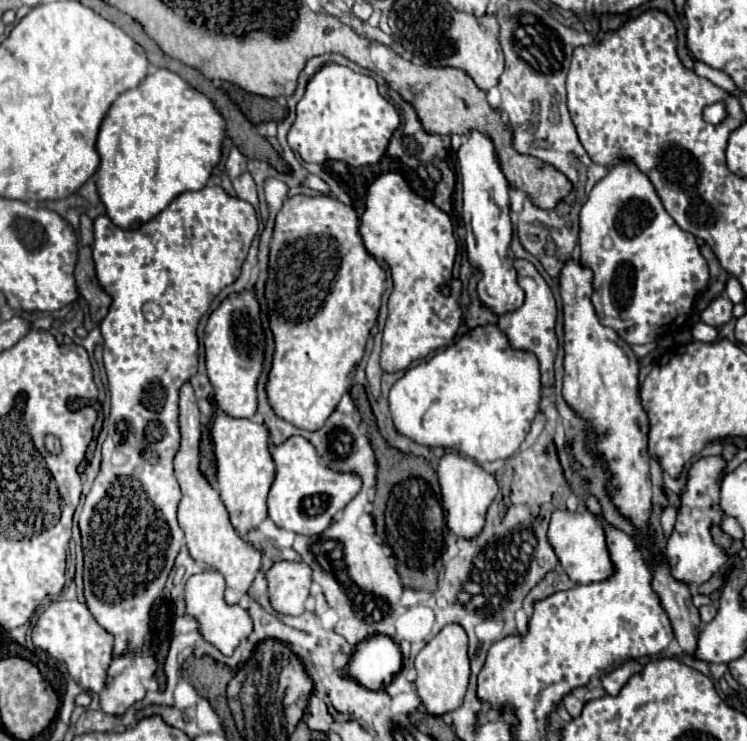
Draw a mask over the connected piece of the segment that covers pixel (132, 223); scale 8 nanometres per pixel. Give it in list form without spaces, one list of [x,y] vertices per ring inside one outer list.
[[[168,69],[150,73],[136,89],[122,93],[112,103],[98,133],[96,149],[100,155],[100,177],[96,183],[108,217],[122,229],[134,229],[150,221],[180,193],[202,189],[222,157],[224,135],[226,119],[210,97],[188,85],[178,73]]]

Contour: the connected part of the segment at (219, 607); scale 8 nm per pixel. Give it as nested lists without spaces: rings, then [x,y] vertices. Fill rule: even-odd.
[[[216,569],[196,573],[186,583],[186,611],[200,623],[202,637],[220,649],[224,655],[232,655],[238,643],[252,633],[252,619],[240,605],[228,605],[224,601],[224,577]]]

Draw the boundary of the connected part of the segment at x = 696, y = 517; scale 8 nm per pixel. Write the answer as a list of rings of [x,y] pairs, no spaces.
[[[708,455],[692,463],[686,477],[686,489],[680,497],[678,519],[672,535],[666,543],[666,557],[670,561],[670,571],[678,581],[684,583],[704,583],[708,581],[728,559],[726,551],[718,547],[712,539],[712,527],[720,525],[724,511],[720,509],[720,485],[724,479],[726,461],[722,455]]]

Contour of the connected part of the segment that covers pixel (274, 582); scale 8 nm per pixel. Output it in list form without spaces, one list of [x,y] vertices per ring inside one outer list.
[[[278,561],[268,569],[266,579],[268,579],[270,603],[278,613],[288,615],[304,613],[304,601],[310,595],[310,583],[312,583],[312,569],[304,561]]]

